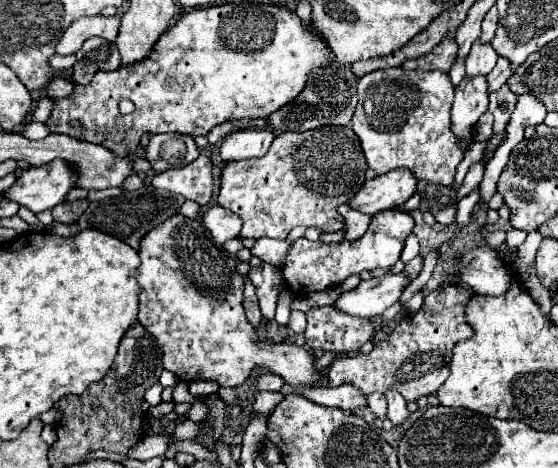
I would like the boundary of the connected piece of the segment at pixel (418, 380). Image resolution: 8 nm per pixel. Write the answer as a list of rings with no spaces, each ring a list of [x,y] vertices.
[[[460,284],[438,286],[424,298],[422,308],[414,314],[408,312],[400,324],[388,334],[386,340],[378,342],[370,354],[358,354],[352,358],[336,360],[330,370],[334,370],[334,382],[352,382],[362,390],[362,394],[398,390],[408,402],[416,402],[420,396],[436,392],[450,374],[452,348],[456,342],[472,338],[472,328],[464,318],[470,292]]]

